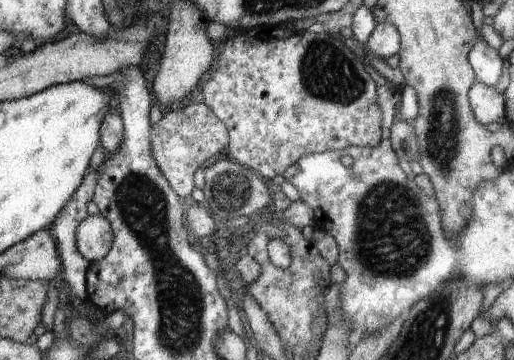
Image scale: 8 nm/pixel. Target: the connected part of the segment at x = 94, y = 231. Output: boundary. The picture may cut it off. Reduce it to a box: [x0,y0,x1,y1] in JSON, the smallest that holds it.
[75,215,113,263]

